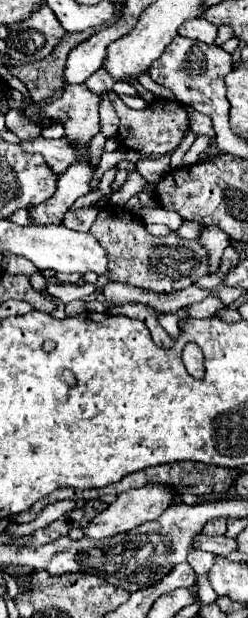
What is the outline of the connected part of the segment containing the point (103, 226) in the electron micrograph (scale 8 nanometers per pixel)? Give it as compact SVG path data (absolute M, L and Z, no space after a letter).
M104 206L94 220L90 234L102 244L110 256L110 274L98 278L98 286L108 282L126 282L152 292L178 292L192 286L196 280L210 272L210 254L200 244L200 238L186 240L176 232L168 236L152 236L140 218L120 206Z

